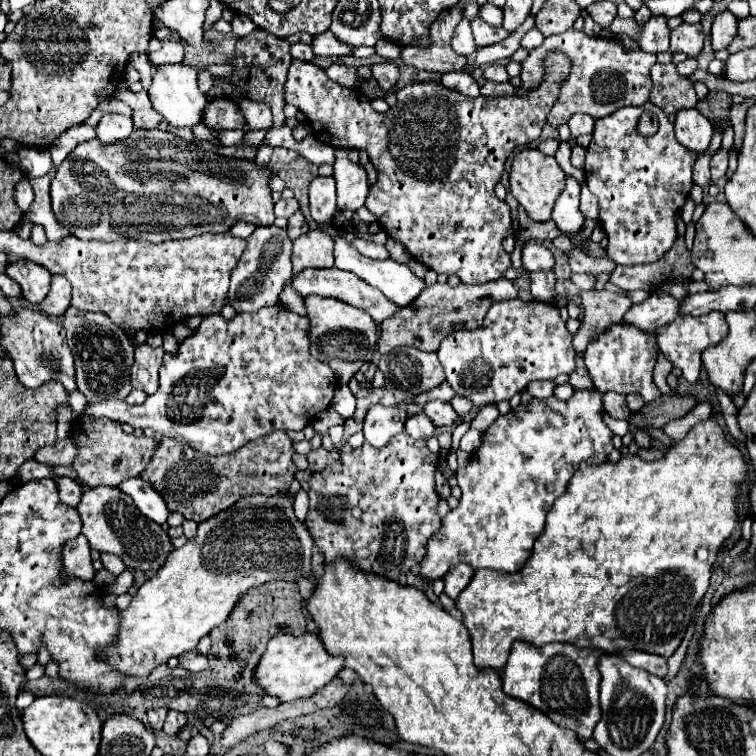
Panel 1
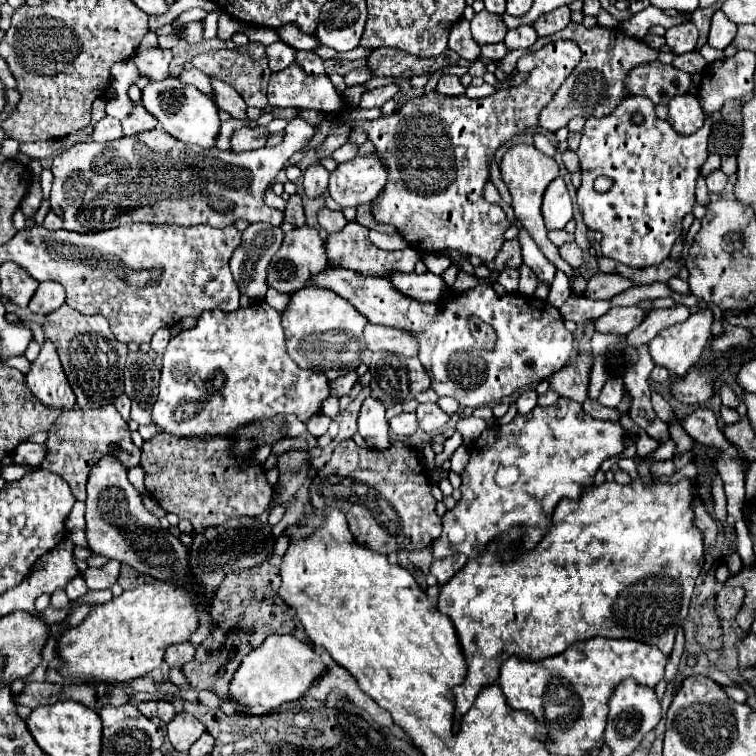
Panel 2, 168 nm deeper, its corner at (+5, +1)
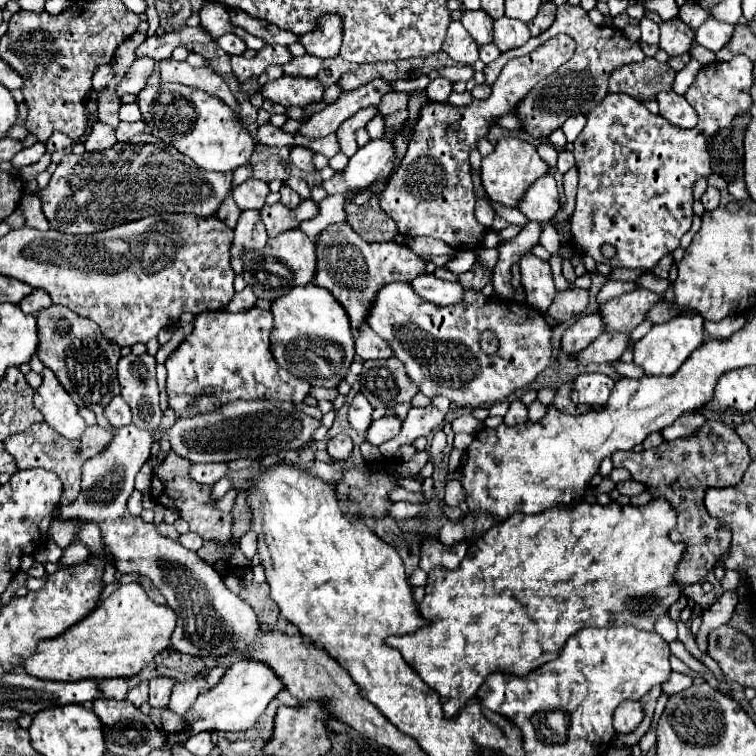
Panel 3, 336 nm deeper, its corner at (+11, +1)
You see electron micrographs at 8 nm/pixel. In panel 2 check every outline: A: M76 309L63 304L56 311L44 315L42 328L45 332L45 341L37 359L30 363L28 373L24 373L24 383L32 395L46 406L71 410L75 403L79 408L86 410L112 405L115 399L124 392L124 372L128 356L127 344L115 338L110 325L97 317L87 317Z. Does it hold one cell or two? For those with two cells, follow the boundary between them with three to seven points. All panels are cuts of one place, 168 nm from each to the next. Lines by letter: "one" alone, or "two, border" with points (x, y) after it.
A: two, border (45, 338), (48, 338), (56, 347), (63, 372), (76, 402)

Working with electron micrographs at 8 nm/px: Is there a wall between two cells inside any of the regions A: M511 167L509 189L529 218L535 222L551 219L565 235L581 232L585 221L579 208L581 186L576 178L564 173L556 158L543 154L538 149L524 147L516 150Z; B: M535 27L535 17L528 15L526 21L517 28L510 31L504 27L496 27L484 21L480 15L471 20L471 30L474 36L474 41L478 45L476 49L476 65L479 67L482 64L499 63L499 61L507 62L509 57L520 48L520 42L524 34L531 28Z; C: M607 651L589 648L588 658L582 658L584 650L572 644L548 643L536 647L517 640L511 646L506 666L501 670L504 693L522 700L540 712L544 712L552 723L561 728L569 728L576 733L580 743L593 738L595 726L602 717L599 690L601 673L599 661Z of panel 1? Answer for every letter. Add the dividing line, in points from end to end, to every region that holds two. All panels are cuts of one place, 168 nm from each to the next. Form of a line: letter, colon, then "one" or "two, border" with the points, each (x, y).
A: two, border (567, 176), (553, 204), (550, 212), (551, 218)
B: two, border (513, 31), (505, 40), (478, 47)
C: one

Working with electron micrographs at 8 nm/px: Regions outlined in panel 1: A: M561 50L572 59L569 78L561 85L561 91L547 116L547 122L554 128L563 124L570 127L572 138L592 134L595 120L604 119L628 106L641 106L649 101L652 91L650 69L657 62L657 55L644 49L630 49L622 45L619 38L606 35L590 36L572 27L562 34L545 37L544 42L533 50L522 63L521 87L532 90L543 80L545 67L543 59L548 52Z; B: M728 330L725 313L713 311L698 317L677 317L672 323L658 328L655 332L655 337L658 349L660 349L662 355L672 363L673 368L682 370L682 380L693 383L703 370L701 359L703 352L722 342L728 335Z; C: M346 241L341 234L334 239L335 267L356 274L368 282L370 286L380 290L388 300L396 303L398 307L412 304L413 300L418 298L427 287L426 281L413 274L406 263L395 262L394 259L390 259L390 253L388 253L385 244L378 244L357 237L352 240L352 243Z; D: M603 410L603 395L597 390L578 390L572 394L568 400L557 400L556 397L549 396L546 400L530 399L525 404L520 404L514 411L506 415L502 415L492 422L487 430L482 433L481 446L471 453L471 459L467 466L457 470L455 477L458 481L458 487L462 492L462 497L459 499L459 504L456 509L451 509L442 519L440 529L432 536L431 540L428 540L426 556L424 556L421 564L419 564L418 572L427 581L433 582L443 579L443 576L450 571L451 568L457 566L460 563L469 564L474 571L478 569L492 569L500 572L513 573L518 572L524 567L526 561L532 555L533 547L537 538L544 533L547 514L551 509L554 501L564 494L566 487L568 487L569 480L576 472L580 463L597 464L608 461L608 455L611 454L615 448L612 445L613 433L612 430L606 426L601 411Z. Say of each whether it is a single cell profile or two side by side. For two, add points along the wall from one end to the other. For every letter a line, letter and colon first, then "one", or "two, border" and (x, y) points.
A: two, border (595, 119), (587, 113), (577, 112), (567, 120), (567, 123)
B: one
C: two, border (351, 243), (357, 251), (368, 257), (382, 260), (389, 259)
D: one

